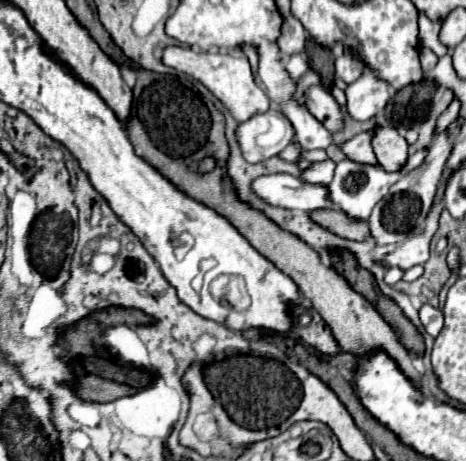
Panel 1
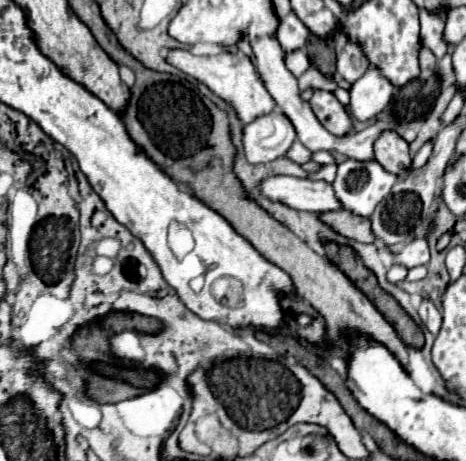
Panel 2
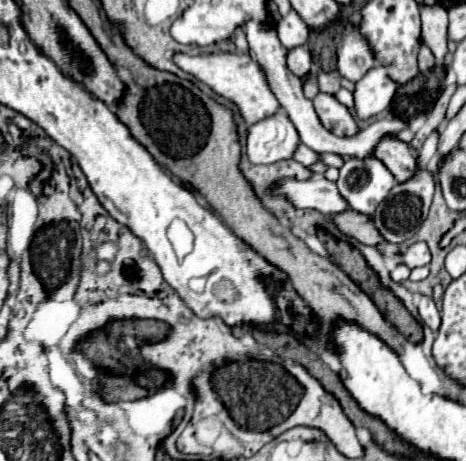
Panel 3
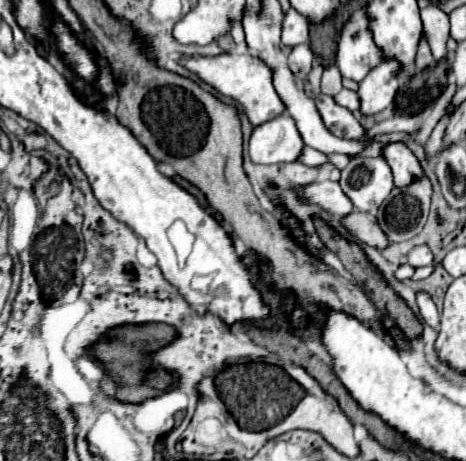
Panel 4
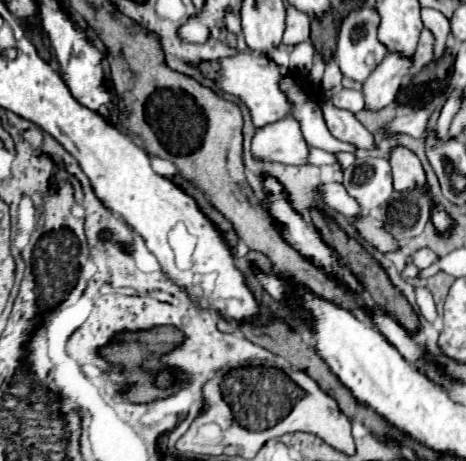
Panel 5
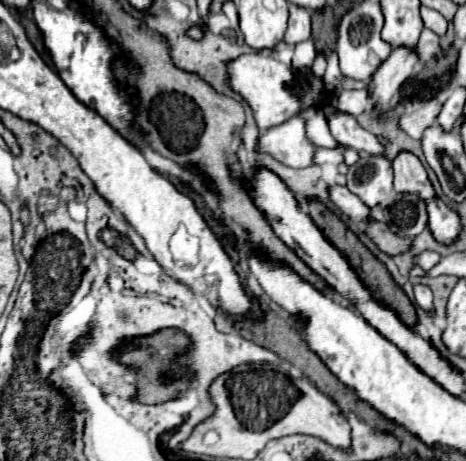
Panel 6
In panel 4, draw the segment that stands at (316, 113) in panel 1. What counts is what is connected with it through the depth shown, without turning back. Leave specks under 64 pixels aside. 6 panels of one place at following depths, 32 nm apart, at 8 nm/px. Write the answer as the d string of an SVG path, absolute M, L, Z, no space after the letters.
M320 94L316 100L316 108L322 116L324 126L338 138L350 138L360 140L364 138L364 128L358 124L358 120L352 116L352 112L340 104L334 102L332 96Z

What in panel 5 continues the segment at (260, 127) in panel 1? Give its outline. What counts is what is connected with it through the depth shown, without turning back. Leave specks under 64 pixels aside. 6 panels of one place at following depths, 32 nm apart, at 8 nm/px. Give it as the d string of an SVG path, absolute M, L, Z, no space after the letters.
M286 116L262 128L256 128L252 138L252 156L262 162L282 162L282 164L306 164L308 144L300 136L300 124Z

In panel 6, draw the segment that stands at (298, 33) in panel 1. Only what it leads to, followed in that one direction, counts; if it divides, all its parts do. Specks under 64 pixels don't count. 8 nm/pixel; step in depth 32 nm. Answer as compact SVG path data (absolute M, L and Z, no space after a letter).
M294 4L288 6L288 30L284 34L286 44L298 44L310 40L310 10L296 8Z

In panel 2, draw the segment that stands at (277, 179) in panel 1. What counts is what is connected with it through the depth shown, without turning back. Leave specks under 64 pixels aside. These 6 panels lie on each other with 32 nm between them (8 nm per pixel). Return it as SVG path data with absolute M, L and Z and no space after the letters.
M270 176L264 178L260 184L260 194L272 202L280 202L294 210L308 210L308 212L330 212L338 210L336 196L332 196L332 184L316 182L308 178L294 178L294 176Z

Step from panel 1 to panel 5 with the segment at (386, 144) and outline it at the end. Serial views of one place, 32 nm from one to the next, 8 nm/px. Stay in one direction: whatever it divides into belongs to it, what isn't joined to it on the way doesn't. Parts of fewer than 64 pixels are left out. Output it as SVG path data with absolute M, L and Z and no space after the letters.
M396 146L390 152L390 166L394 174L394 188L396 190L412 190L426 184L426 174L416 158L414 152L410 152L404 146Z

